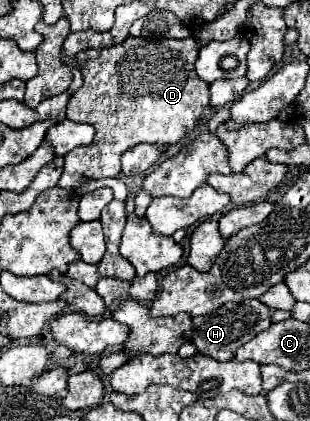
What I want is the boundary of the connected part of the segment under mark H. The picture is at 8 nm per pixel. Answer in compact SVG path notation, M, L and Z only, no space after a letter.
M259 300L231 302L223 304L223 308L217 308L211 314L193 318L193 344L205 356L213 356L215 360L231 360L235 358L235 350L239 348L239 344L245 344L251 336L267 330L269 326L271 326L271 308L267 308Z

